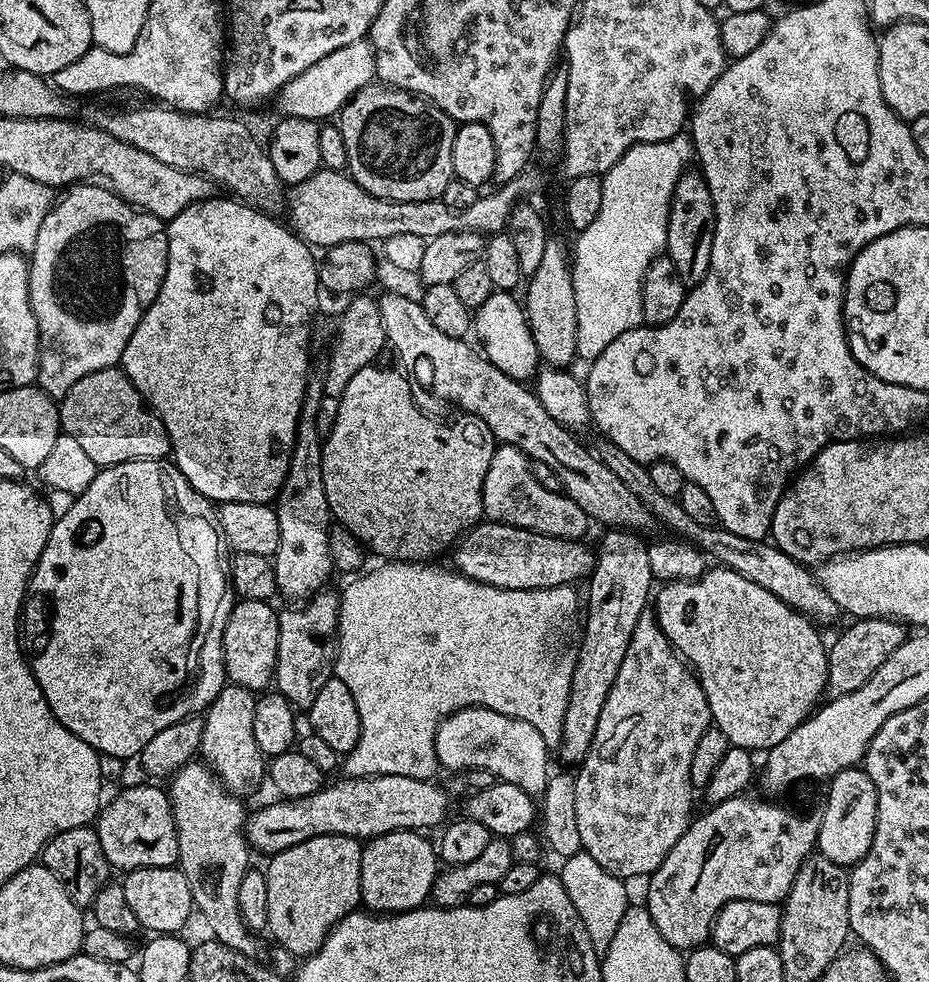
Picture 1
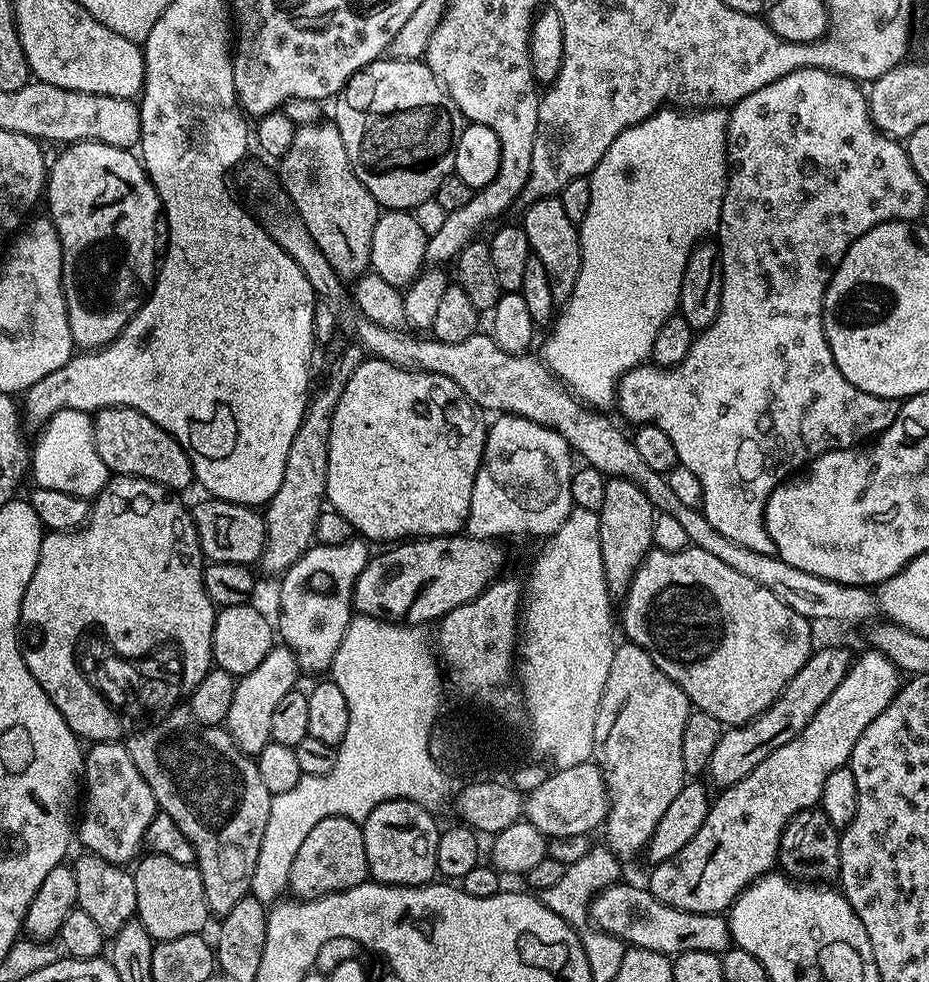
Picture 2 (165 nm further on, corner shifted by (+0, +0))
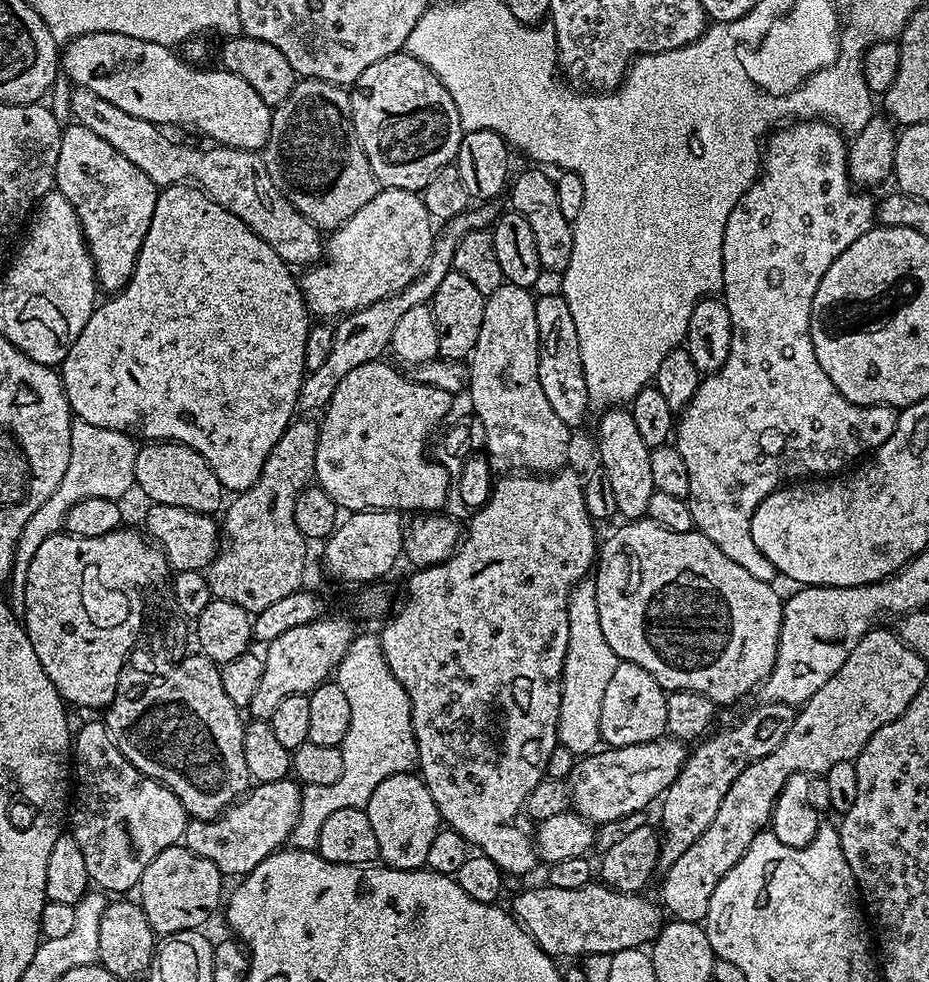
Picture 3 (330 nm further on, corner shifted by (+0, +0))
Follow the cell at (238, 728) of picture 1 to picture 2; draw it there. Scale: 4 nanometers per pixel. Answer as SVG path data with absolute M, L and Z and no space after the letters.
M273 646L266 658L250 670L250 674L239 677L234 690L234 699L230 702L230 714L226 727L230 738L247 756L256 757L272 739L270 721L278 701L290 694L296 687L296 679L301 679L302 673L294 654L283 646Z

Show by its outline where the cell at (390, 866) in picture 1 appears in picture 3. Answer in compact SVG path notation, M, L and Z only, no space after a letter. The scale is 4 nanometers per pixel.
M415 771L394 774L386 782L378 782L366 811L378 842L379 859L387 867L411 872L425 867L426 854L430 854L430 845L440 833L442 821L434 798L430 798L430 790Z

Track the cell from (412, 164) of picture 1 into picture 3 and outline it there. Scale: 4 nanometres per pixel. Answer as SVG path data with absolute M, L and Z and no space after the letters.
M404 50L390 54L386 58L382 58L382 62L374 62L374 66L366 66L366 70L362 70L362 74L350 88L350 110L352 111L356 137L370 162L370 170L374 172L376 183L381 189L397 188L398 190L419 193L426 186L426 182L430 182L430 178L434 178L434 174L438 174L438 170L442 170L442 166L455 161L460 139L465 134L464 127L458 118L458 106L454 106L454 98L450 98L450 90L446 90L446 86L442 86L442 82L425 64L418 62L418 58L408 55L407 51Z

